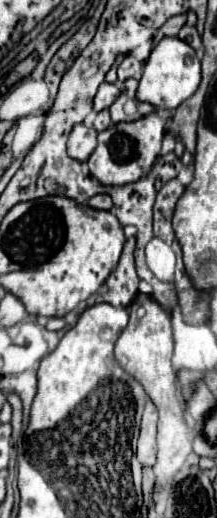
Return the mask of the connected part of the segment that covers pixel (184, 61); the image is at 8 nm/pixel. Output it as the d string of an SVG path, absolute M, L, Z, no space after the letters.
M164 38L150 54L144 64L144 72L136 90L138 102L148 102L154 108L174 110L186 98L190 98L200 84L200 60L196 52L178 38Z

